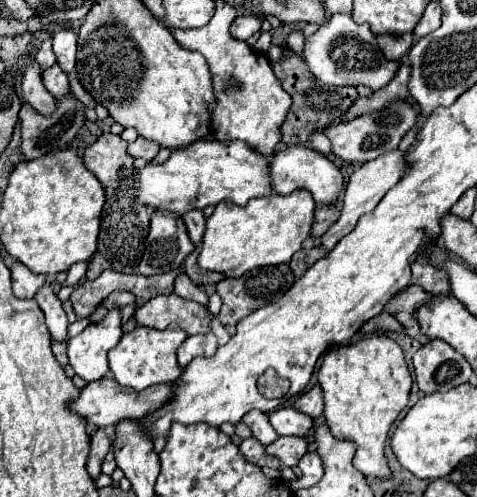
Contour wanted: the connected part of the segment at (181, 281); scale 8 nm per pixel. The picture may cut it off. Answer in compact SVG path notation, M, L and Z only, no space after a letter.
M182 273L182 275L176 279L174 293L180 295L182 299L192 299L192 301L196 301L196 303L200 303L200 305L208 305L208 295L204 293L204 289L200 289L198 285L194 285L186 273Z

